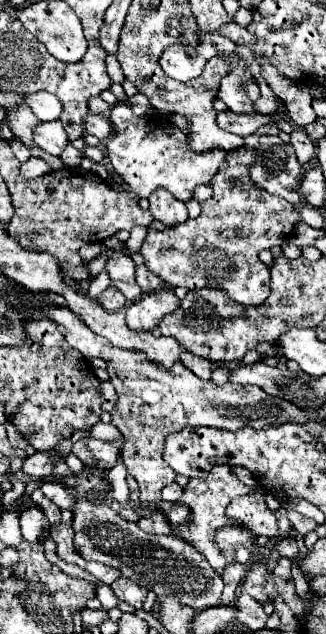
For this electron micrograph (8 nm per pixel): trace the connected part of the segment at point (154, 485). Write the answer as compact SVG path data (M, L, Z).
M28 302L36 310L40 310L46 318L56 322L58 330L68 338L66 342L78 350L84 358L102 358L106 360L106 372L110 374L110 382L116 388L118 400L114 404L112 424L122 432L124 446L122 446L122 458L128 468L128 474L136 478L140 484L140 500L144 504L158 504L160 502L160 490L166 484L172 484L176 478L176 472L164 464L164 440L172 432L180 432L186 426L208 426L208 428L220 428L220 430L238 430L238 428L266 428L274 424L284 422L300 422L300 410L298 406L280 400L276 396L268 396L262 388L250 386L250 384L224 384L218 386L212 380L200 380L194 376L180 360L172 368L160 368L158 364L152 364L144 352L130 352L120 350L108 340L94 334L76 314L72 314L68 308L44 304L44 302Z

